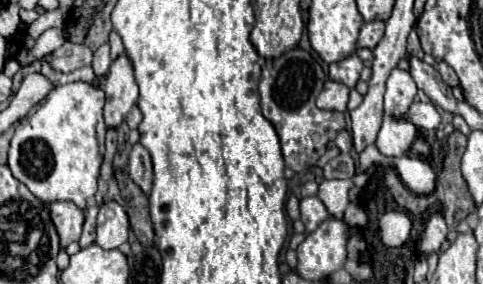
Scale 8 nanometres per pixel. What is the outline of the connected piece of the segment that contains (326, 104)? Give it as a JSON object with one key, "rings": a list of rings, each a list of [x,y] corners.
{"rings":[[[326,80],[324,90],[320,92],[320,96],[316,98],[316,106],[322,110],[336,110],[336,112],[346,112],[346,104],[348,104],[348,88],[340,82],[334,80]]]}

